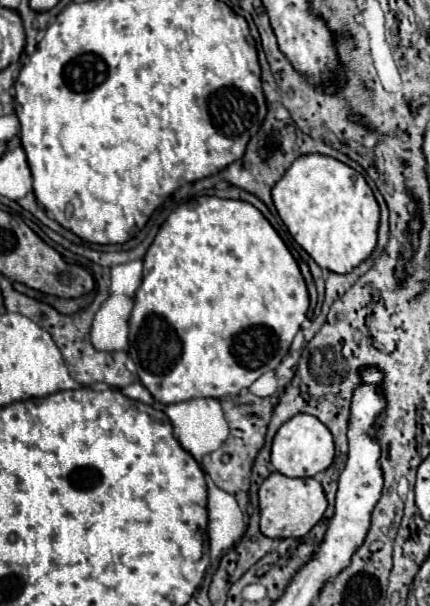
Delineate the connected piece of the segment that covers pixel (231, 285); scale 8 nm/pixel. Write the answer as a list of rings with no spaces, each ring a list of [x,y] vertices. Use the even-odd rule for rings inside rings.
[[[199,197],[195,205],[181,205],[177,207],[161,225],[159,233],[155,235],[151,247],[143,259],[143,283],[135,293],[135,305],[129,319],[129,357],[135,363],[137,377],[145,385],[145,389],[153,395],[153,399],[161,405],[181,403],[197,397],[213,397],[221,399],[225,395],[237,395],[239,391],[247,389],[255,379],[263,373],[277,369],[281,359],[287,355],[289,345],[299,331],[301,323],[305,321],[309,309],[309,295],[305,287],[305,279],[301,277],[299,265],[285,247],[283,239],[271,227],[271,223],[263,217],[259,209],[255,209],[247,201],[233,201],[233,199],[219,199],[219,197]]]

